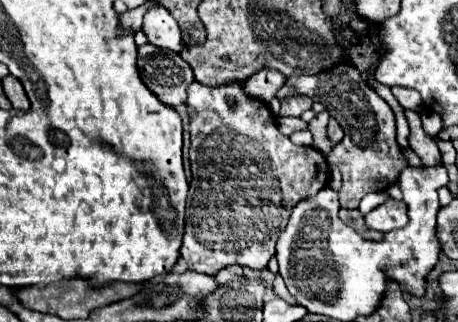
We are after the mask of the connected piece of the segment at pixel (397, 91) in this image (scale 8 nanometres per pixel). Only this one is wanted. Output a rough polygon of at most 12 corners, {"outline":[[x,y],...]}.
{"outline":[[392,88],[402,108],[420,110],[420,94],[412,88]]}

